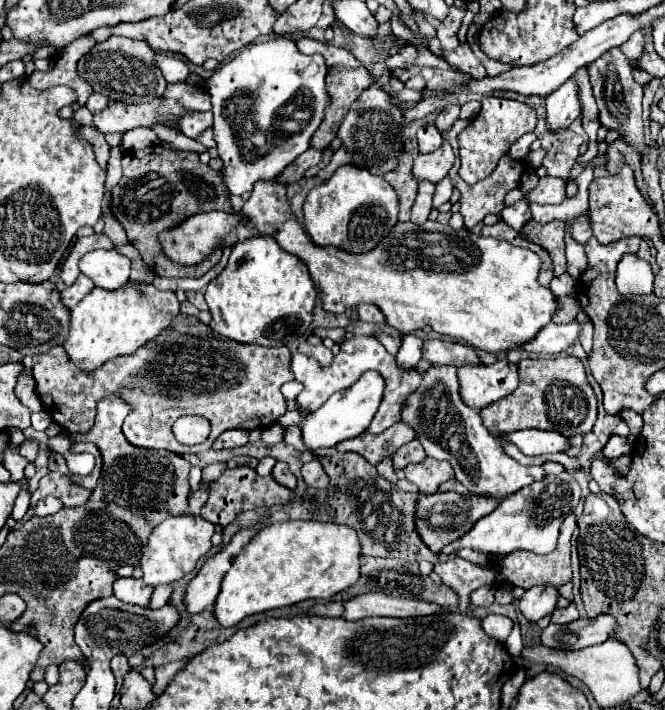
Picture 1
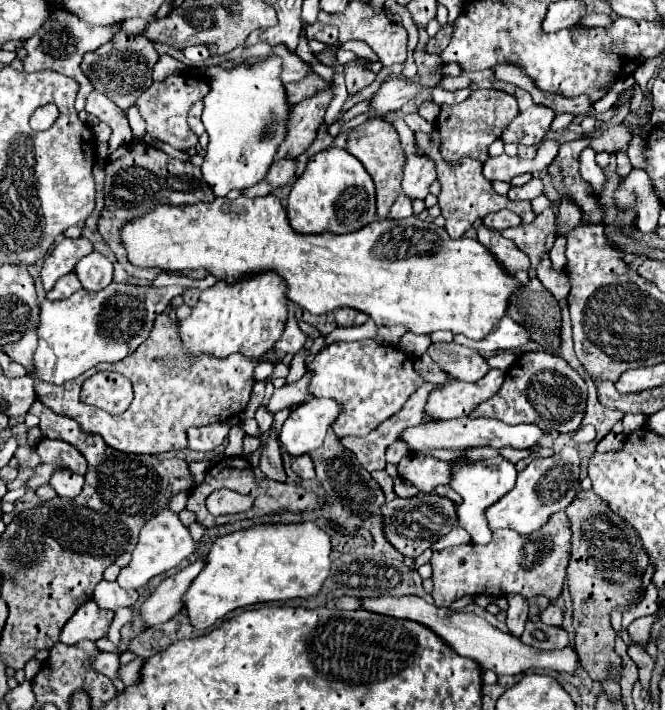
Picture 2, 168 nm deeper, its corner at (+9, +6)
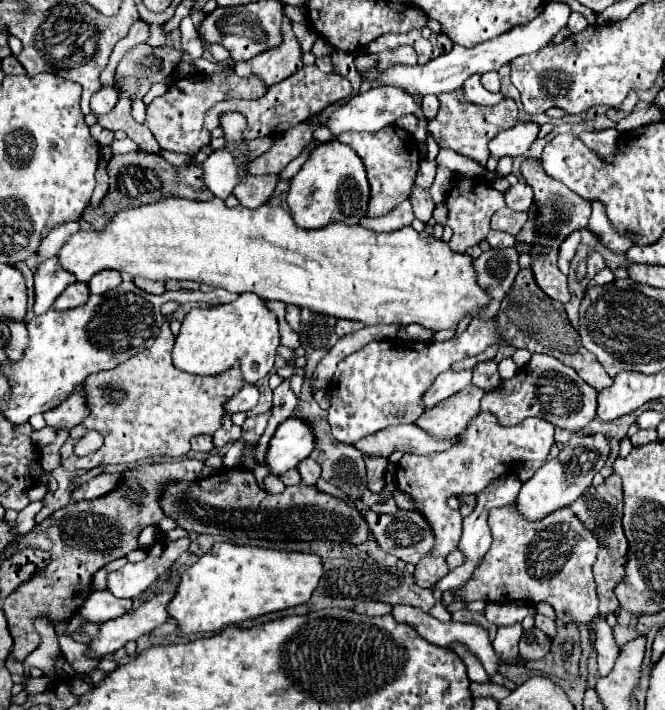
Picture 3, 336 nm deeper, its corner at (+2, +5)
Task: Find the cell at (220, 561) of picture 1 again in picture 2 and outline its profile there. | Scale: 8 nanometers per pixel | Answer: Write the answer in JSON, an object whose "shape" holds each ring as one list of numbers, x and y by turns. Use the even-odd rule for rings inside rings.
{"shape":[[198,558,196,562,188,564,186,568,178,570,176,574,168,576,156,590,154,594,142,604,140,612,142,612,142,620,148,626,166,622,170,618,174,618,178,612,182,612,184,608,184,594,190,588,192,580,204,570,206,566,206,558]]}

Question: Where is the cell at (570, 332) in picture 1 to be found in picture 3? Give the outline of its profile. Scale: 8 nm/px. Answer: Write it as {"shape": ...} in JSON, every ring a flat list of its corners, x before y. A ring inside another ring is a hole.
{"shape":[[473,319,461,335,447,341,421,343,389,339,373,341,351,353,339,363,329,387,331,407,327,411,327,421,333,437,341,443,351,443,389,425,413,423,421,413,425,413,423,395,433,385,435,377,449,371,453,363,483,353,493,343,503,343,497,333,497,319,491,319,489,323]]}

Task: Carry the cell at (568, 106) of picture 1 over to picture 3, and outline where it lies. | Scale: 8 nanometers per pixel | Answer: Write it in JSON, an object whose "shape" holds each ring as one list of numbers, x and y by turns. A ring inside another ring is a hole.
{"shape":[[517,123,513,129,507,129,505,133,499,133,489,141,489,153,495,159,525,155,531,143,537,139,537,133,539,133,539,125]]}

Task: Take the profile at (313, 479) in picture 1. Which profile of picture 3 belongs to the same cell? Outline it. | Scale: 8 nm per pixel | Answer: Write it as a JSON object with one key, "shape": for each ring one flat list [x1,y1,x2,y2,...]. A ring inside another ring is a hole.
{"shape":[[313,459,301,461,301,463,297,465,297,469,299,469,301,477,303,477,303,483,307,483,307,485,315,485,317,479,321,477,321,467,319,467]]}

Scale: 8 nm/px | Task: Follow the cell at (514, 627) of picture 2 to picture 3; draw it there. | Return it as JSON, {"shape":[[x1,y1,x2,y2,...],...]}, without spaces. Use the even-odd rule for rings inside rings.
{"shape":[[519,623,499,627,497,637,493,639,493,651,501,663,505,663,505,665,517,663,517,641,519,641,521,633,523,633,523,629]]}

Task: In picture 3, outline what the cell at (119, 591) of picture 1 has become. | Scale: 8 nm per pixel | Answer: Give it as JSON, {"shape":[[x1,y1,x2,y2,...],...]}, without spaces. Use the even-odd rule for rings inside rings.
{"shape":[[107,589,105,591,91,591,85,599,85,603,81,605,79,615,91,623,105,623,109,619,121,617,127,611,131,611,131,603,133,603,131,599,121,601,121,599,113,597]]}

